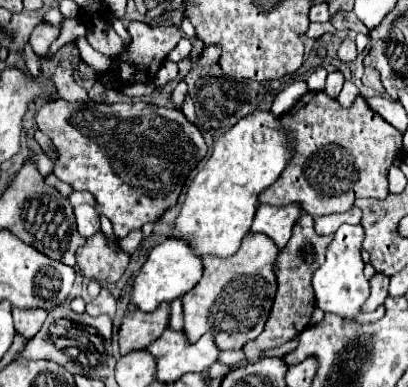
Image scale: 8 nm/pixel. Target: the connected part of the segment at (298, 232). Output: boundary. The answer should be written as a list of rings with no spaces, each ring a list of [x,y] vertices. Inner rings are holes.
[[[303,214],[297,220],[289,244],[285,246],[285,250],[281,250],[281,254],[277,258],[277,268],[275,268],[277,294],[275,294],[273,310],[265,324],[265,330],[259,334],[259,338],[255,338],[255,340],[247,342],[247,346],[243,346],[247,362],[259,360],[263,350],[279,348],[281,344],[299,336],[307,328],[307,324],[311,322],[311,316],[315,312],[315,292],[311,290],[311,274],[315,274],[315,270],[325,262],[325,250],[331,240],[333,240],[331,234],[329,236],[315,234],[315,222],[309,214]]]

